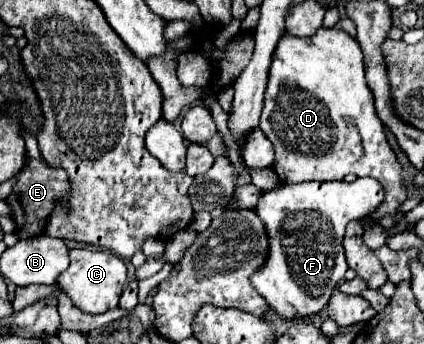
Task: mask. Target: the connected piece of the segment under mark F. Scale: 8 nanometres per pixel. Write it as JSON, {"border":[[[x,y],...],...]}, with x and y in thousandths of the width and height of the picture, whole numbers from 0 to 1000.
{"border":[[[884,517],[837,529],[710,529],[620,558],[597,605],[634,680],[634,744],[616,785],[592,802],[606,849],[658,913],[663,930],[705,930],[752,913],[800,814],[818,791],[809,738],[809,680],[818,645],[866,634],[908,581],[908,552]]]}

